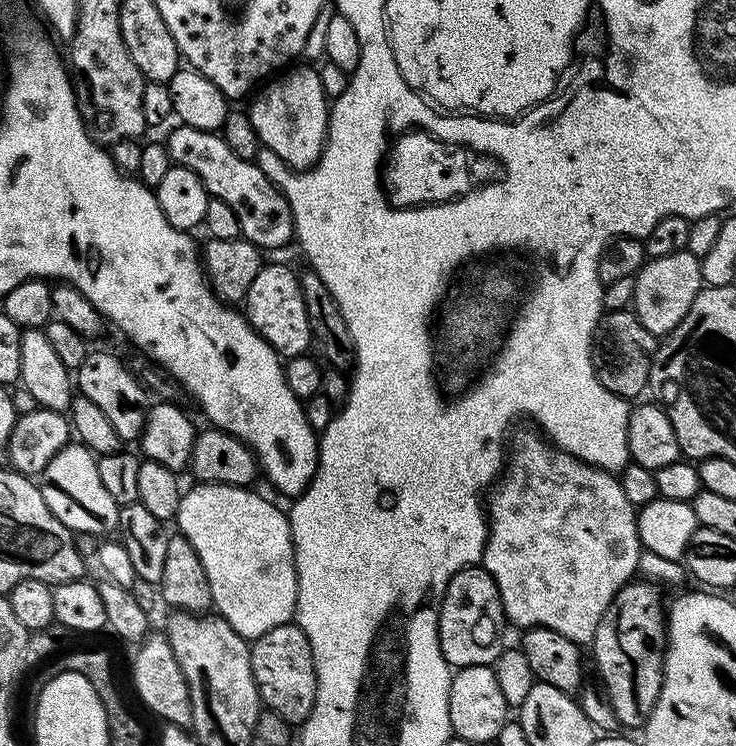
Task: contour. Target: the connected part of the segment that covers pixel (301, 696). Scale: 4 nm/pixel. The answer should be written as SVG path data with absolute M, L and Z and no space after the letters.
M289 622L274 626L274 630L251 641L250 647L252 673L263 707L282 714L293 726L303 725L316 701L316 667L306 634L295 622Z

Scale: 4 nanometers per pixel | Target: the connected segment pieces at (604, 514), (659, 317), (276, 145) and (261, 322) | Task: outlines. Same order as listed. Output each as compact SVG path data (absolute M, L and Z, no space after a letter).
M532 431L520 432L516 437L514 437L515 435L511 437L502 475L491 485L490 491L487 493L488 541L484 544L482 566L491 574L498 586L505 617L509 621L513 620L520 627L520 630L557 632L566 638L570 638L575 644L588 646L591 645L594 634L598 630L598 622L602 622L602 614L606 614L606 610L612 599L618 594L618 590L637 575L636 567L640 564L640 556L642 557L638 526L636 525L637 509L630 502L630 498L626 498L626 493L622 490L619 479L613 473L606 472L594 464L587 464L584 460L579 460L577 456L572 456L569 452L563 452L561 448L557 448L551 440L545 438L539 431Z
M687 250L678 254L666 254L666 258L648 260L644 267L636 273L634 298L631 307L637 318L657 338L663 338L680 325L682 318L694 306L694 298L698 298L704 284L700 257L690 254Z
M312 66L306 67L310 68L296 68L293 72L285 71L268 82L273 84L265 83L255 93L257 96L252 108L247 109L248 117L261 145L274 150L280 161L293 170L307 170L316 164L320 160L324 142L328 138L330 98L322 90L319 71Z
M265 263L254 274L248 293L242 301L242 311L254 326L256 333L275 350L281 358L305 355L313 347L310 318L306 318L306 302L300 289L299 275L284 264Z

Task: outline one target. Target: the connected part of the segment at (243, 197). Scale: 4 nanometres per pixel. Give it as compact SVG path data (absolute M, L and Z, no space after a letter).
M180 124L169 134L166 147L168 155L177 165L194 170L194 174L202 178L211 199L226 202L226 206L238 214L238 226L243 239L261 250L293 243L296 227L290 202L286 202L278 185L270 182L270 178L262 174L255 162L238 158L238 154L226 146L223 135Z

